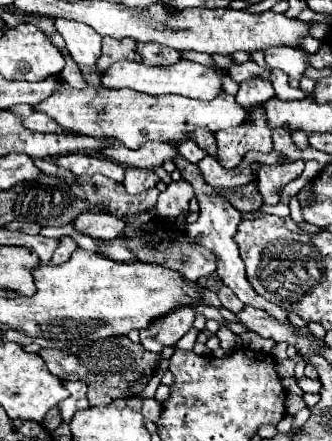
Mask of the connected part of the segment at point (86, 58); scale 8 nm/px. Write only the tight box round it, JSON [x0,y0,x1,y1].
[55,19,103,65]

